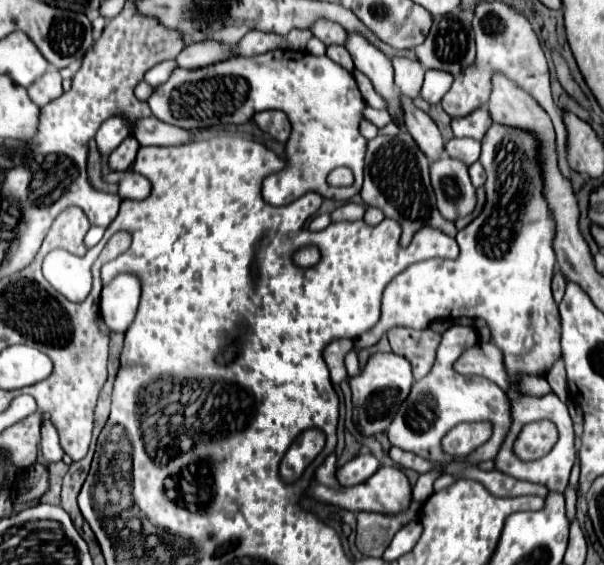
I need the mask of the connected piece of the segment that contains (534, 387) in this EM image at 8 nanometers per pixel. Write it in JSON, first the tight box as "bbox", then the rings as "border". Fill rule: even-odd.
{"bbox":[519,377,553,395],"border":[[[529,377],[529,379],[521,381],[519,387],[525,389],[525,393],[529,391],[531,395],[549,395],[549,393],[553,393],[551,387],[549,387],[549,383],[547,383],[547,379],[537,379],[537,377],[535,379]]]}

